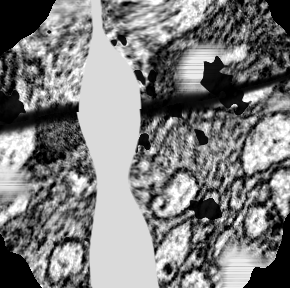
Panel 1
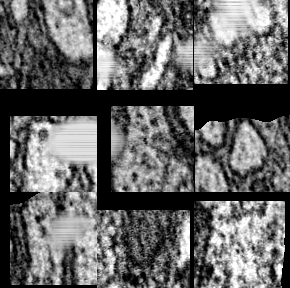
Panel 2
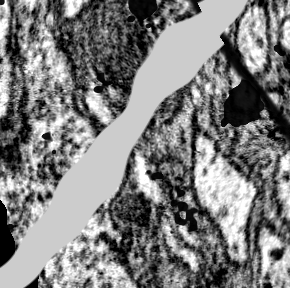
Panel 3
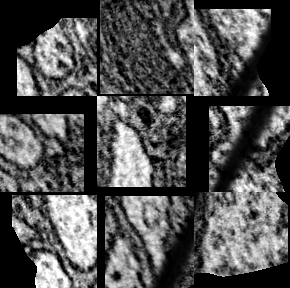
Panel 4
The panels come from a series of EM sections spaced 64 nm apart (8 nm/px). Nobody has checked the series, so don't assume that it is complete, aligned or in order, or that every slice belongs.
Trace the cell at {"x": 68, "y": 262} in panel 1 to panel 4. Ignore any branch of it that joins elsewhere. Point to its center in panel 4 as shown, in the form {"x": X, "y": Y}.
{"x": 54, "y": 50}

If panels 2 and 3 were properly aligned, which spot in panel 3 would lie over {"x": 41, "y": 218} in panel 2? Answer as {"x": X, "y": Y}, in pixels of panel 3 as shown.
{"x": 31, "y": 7}

